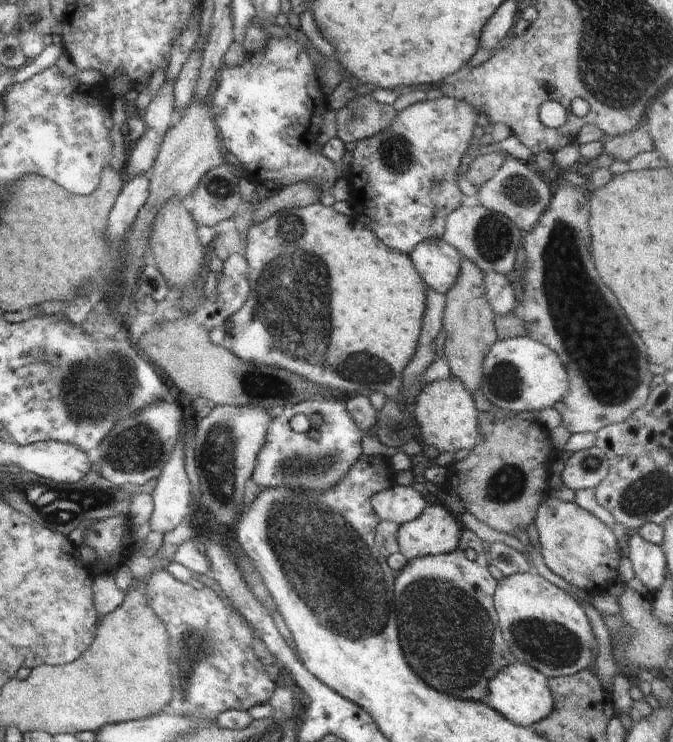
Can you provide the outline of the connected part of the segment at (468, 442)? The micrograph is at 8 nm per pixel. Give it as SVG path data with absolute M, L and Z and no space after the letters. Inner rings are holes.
M450 376L424 385L415 398L415 421L420 428L420 440L437 448L440 453L472 448L478 440L478 414L473 394L456 377Z

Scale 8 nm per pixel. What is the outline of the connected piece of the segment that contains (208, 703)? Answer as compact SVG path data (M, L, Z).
M158 569L146 580L145 595L147 603L156 616L164 623L171 652L171 675L173 676L173 695L170 706L184 716L192 716L198 720L216 722L218 715L228 709L247 711L259 704L266 704L274 690L287 686L286 670L279 660L267 649L258 638L254 629L236 610L228 607L226 602L218 598L218 594L208 586L197 590L192 585L175 579L168 569Z

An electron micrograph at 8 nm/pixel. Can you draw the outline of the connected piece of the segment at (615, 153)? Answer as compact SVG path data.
M646 122L636 130L624 133L617 137L605 138L603 140L604 152L614 160L629 161L641 152L654 150L652 138L646 130Z

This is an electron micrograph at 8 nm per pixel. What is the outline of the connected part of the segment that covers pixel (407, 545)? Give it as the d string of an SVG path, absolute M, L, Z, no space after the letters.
M432 505L416 520L402 523L397 532L399 552L407 560L441 555L458 548L463 525L448 508Z

